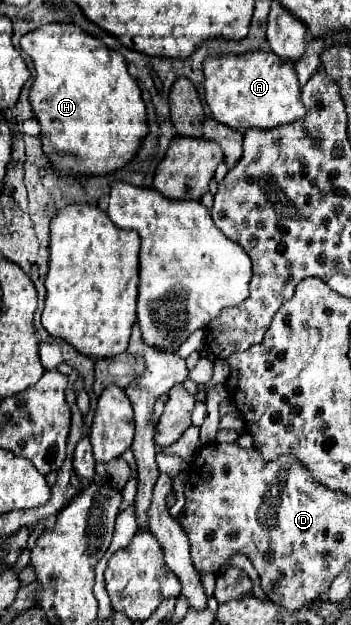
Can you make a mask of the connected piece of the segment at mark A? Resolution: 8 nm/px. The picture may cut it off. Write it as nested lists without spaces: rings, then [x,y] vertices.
[[[250,52],[244,56],[214,56],[204,60],[206,104],[212,116],[232,130],[246,132],[250,128],[270,130],[282,124],[302,120],[306,108],[300,100],[300,86],[292,62],[280,62],[272,52]]]

